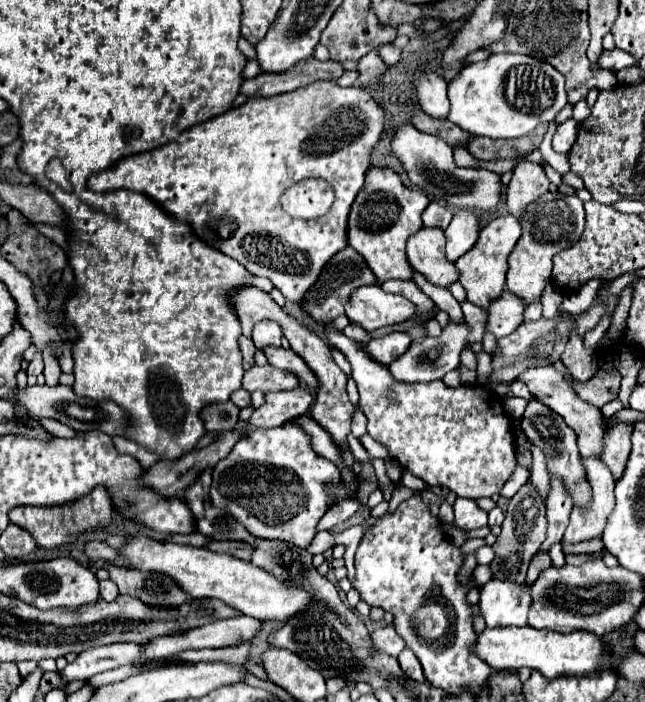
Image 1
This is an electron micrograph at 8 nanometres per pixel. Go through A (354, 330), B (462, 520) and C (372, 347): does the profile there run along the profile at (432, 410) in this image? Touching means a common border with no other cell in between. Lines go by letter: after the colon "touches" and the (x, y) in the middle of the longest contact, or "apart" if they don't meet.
A: touches (349, 337)
B: touches (467, 497)
C: touches (373, 358)

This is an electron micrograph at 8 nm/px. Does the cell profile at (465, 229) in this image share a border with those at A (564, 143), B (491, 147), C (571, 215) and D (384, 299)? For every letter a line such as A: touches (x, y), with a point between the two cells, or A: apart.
A: apart
B: apart
C: apart
D: apart

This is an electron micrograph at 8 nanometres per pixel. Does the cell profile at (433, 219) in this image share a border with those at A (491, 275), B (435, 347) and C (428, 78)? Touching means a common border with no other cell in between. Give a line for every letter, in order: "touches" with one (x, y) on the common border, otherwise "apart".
A: apart
B: apart
C: apart

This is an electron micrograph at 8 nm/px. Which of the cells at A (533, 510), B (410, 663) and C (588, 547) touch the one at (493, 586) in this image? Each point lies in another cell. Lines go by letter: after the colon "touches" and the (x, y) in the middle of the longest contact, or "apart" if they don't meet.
A: touches (508, 579)
B: apart
C: apart

